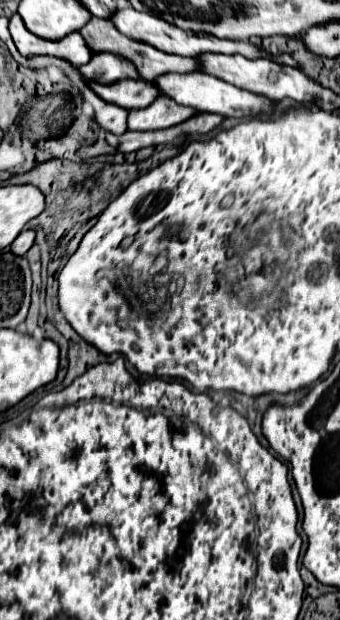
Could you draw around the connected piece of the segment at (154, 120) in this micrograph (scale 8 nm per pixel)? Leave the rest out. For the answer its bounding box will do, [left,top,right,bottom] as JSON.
[128,96,198,130]

